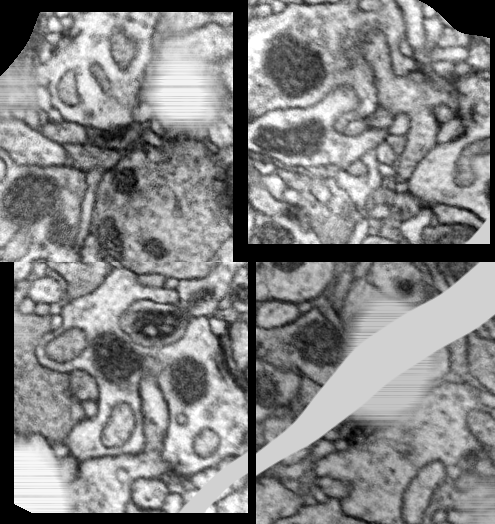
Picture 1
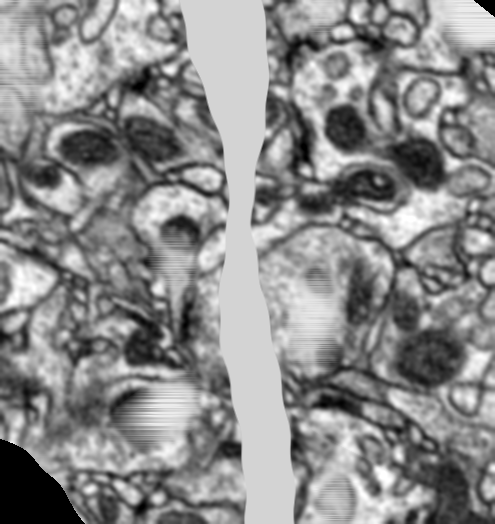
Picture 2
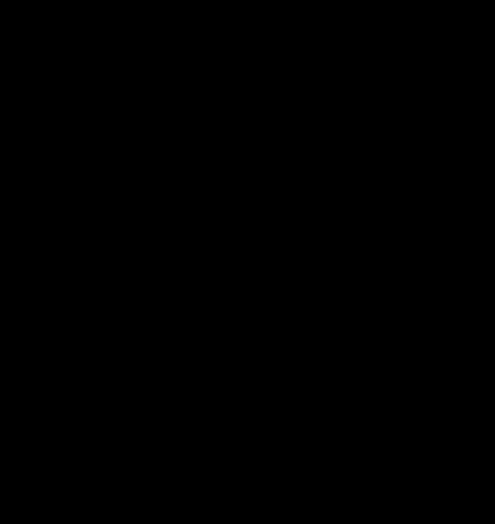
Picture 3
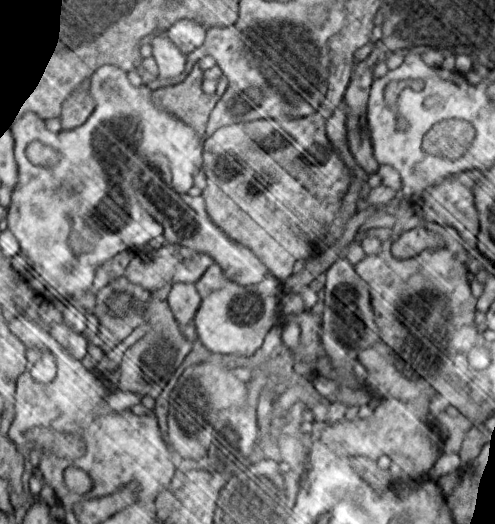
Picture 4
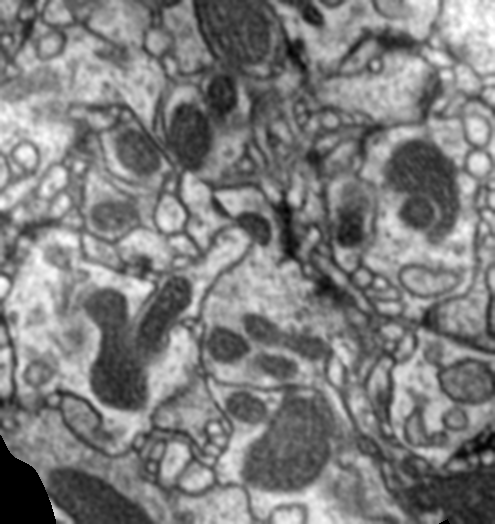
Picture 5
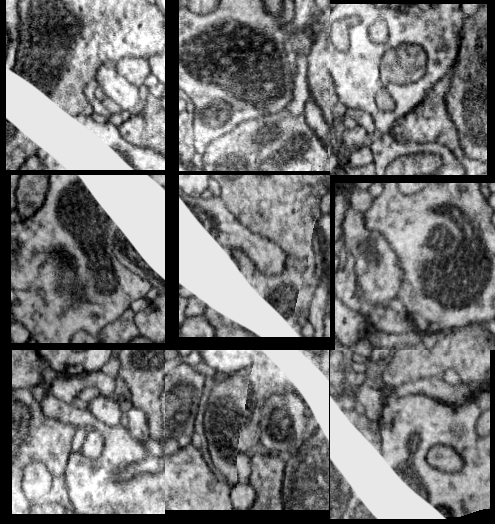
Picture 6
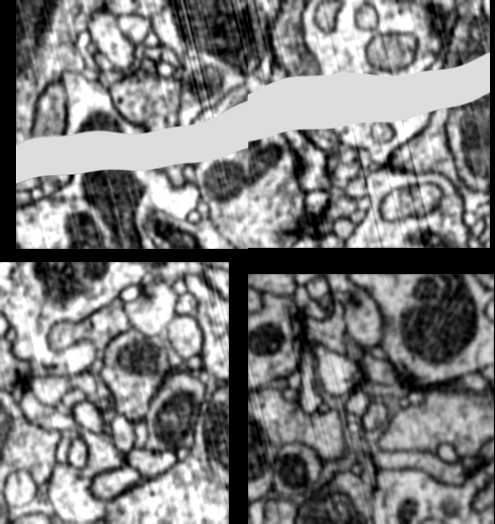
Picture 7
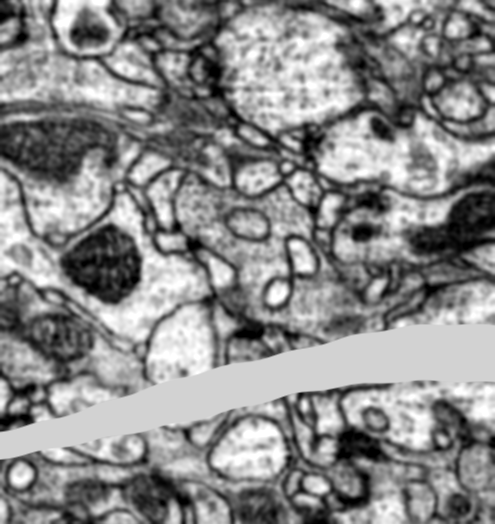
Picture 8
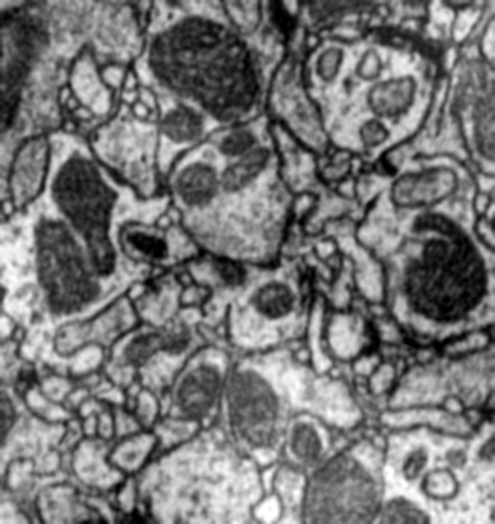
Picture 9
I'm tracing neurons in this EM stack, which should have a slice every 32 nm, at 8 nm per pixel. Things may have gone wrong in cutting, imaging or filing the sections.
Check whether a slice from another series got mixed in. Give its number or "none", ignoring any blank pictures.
8

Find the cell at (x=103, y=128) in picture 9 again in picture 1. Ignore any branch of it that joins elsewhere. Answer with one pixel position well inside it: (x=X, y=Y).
(x=84, y=277)

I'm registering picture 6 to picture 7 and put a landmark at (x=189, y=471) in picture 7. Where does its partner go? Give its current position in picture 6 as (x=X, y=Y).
(x=190, y=459)

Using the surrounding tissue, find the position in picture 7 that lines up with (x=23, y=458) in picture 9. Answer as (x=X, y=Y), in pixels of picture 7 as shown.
(x=20, y=470)

